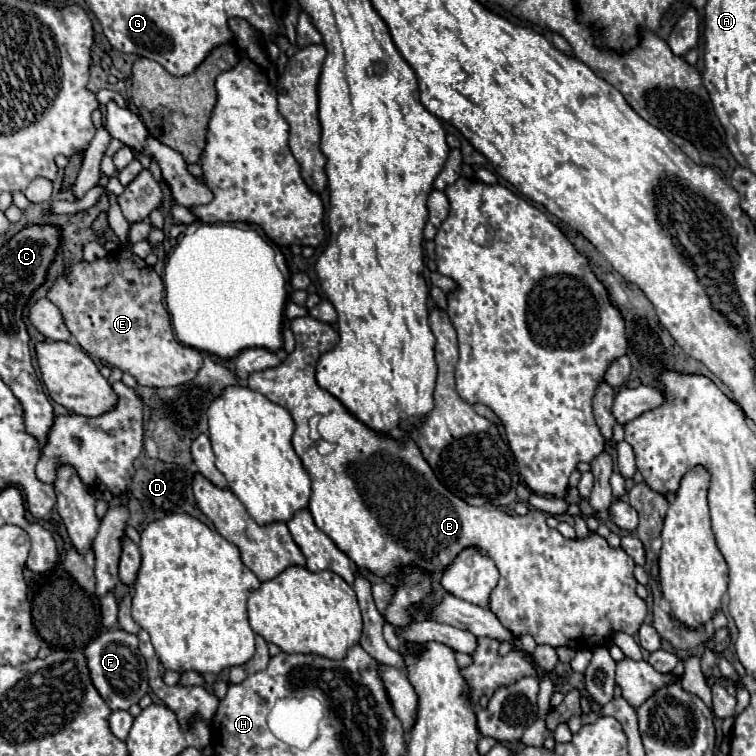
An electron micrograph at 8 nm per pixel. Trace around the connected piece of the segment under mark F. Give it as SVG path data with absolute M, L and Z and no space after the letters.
M110 629L98 639L94 639L86 649L86 661L92 675L92 683L102 695L102 699L110 705L110 709L130 709L130 705L138 703L148 689L148 675L144 657L138 651L138 637L126 633L122 629Z

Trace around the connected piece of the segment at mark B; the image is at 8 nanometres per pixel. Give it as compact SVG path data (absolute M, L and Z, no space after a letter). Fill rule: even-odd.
M298 317L292 319L292 333L296 337L296 349L284 359L284 363L280 363L280 367L252 373L248 379L248 387L290 411L296 423L292 443L312 481L308 509L316 525L360 569L368 569L378 577L398 575L406 565L424 569L428 573L438 573L444 571L460 551L476 547L498 567L500 578L494 593L490 595L490 609L500 619L500 623L512 631L512 635L532 635L538 645L564 645L572 649L590 649L592 645L606 643L616 631L636 635L648 609L646 603L636 595L636 579L632 575L634 563L622 549L608 547L606 539L596 533L586 539L564 539L558 529L550 529L546 525L544 513L536 509L528 511L528 515L524 517L512 517L502 509L492 507L490 503L482 507L468 505L466 501L450 493L444 485L440 485L438 477L422 457L410 433L406 433L406 437L398 441L390 435L372 431L360 419L356 419L332 393L318 387L314 377L318 357L338 343L338 331L332 325L312 317ZM312 415L324 417L324 421L320 421L322 439L336 443L336 451L332 451L330 455L320 455L314 441L308 437L308 419Z

